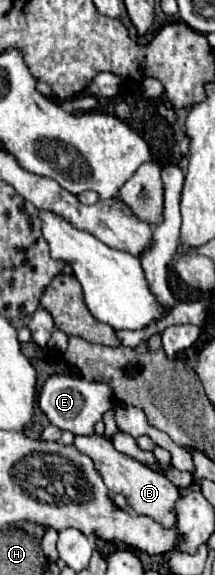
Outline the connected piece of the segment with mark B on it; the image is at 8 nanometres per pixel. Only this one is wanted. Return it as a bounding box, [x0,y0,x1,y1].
[74,434,180,528]

